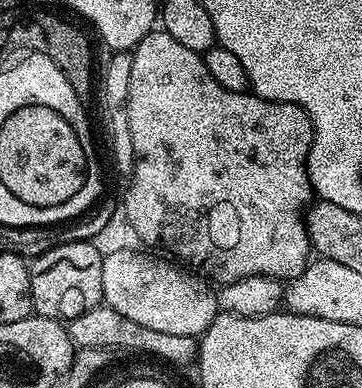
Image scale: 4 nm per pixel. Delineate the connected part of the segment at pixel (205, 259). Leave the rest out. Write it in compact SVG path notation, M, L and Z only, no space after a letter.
M154 30L148 32L144 38L137 43L137 47L131 52L131 86L129 87L129 98L125 102L125 117L129 123L129 133L131 134L131 146L133 147L133 166L129 180L129 189L125 192L125 216L129 219L129 224L133 227L133 232L142 240L144 247L149 250L160 250L162 253L168 254L174 261L180 262L184 267L194 271L198 276L212 282L214 285L234 284L237 280L246 280L252 276L269 276L272 280L282 282L288 281L294 276L300 276L305 265L311 260L311 247L309 242L308 231L305 229L305 217L302 210L309 208L311 201L314 199L313 183L309 181L309 169L307 161L309 158L309 147L313 145L313 123L306 112L301 109L300 104L284 104L278 100L264 100L258 96L254 96L252 91L248 92L232 92L231 90L223 90L223 86L219 86L219 82L215 82L215 78L211 78L211 70L207 70L205 65L205 57L202 53L195 50L187 50L187 46L182 46L176 38L171 38L171 34L167 34L163 30Z

